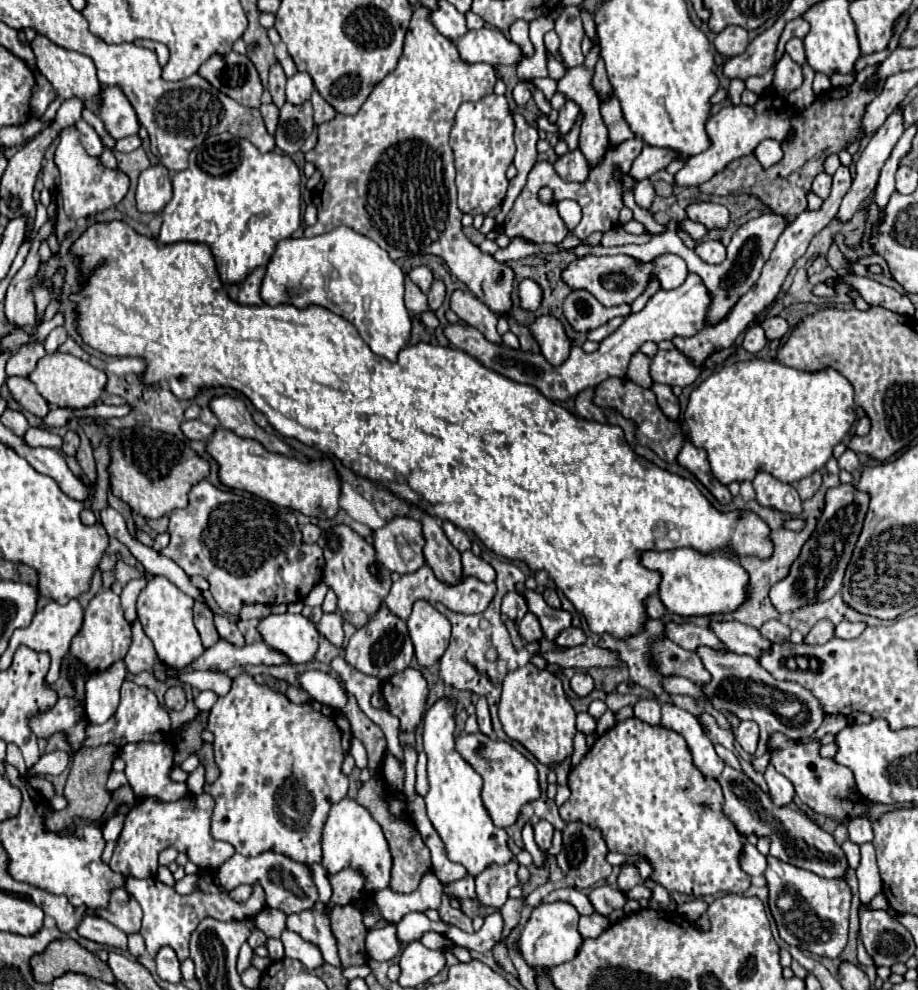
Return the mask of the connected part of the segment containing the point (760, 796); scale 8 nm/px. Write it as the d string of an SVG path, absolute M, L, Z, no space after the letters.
M724 766L722 774L718 776L718 784L724 792L724 814L734 822L738 832L744 834L758 834L758 836L770 836L770 856L794 864L798 868L816 872L824 878L844 878L848 870L848 860L840 848L840 844L834 842L832 834L818 828L810 818L800 814L796 808L778 808L772 804L770 796L756 786L744 772L734 770L730 766Z

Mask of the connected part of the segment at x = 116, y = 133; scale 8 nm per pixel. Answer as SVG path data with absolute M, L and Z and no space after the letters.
M104 88L102 92L102 104L98 108L98 116L102 118L106 130L116 138L126 138L132 134L138 134L138 118L128 102L128 98L122 94L120 88Z

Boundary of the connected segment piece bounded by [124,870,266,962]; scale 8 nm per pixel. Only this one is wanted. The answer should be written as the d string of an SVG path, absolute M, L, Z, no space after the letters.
M200 870L196 890L186 894L186 896L176 894L174 888L168 888L168 884L160 884L160 880L156 880L156 878L138 880L138 878L130 876L130 878L126 878L124 890L138 900L138 904L144 912L140 934L146 940L148 954L156 956L156 952L162 946L170 946L170 948L174 948L180 962L188 958L190 934L196 930L196 926L202 918L210 916L210 918L216 918L216 920L222 920L222 922L246 920L246 918L254 918L266 906L266 896L264 896L264 890L260 888L260 884L254 884L252 886L252 896L244 904L240 904L240 902L234 902L228 896L228 890L220 888L220 882L216 880L214 872L204 872L204 870Z

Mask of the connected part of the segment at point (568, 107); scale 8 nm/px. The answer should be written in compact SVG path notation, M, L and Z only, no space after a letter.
M566 102L566 104L560 108L558 120L556 120L560 138L566 136L566 134L572 130L572 126L574 126L576 120L578 120L578 114L580 114L580 108L578 108L578 104L574 104L574 102Z

